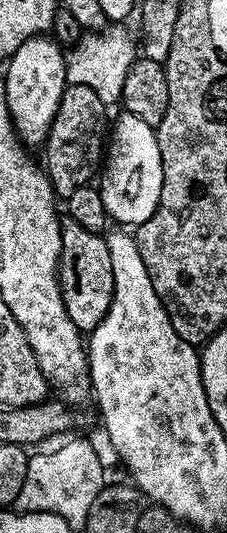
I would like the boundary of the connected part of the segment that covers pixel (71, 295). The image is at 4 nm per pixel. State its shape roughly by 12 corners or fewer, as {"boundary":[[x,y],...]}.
{"boundary":[[61,226],[60,292],[81,333],[114,297],[107,238]]}

